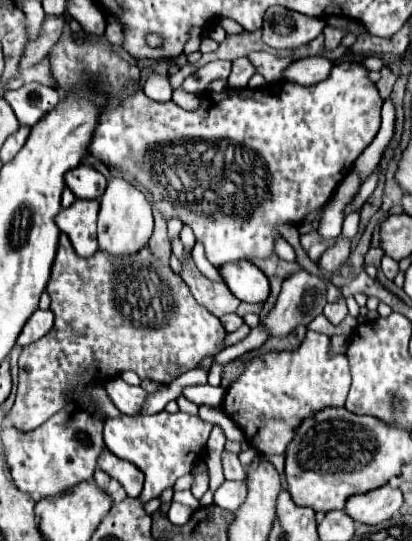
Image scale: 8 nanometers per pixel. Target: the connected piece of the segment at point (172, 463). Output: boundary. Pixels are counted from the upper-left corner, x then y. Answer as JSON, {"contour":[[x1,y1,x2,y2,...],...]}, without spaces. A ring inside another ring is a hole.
{"contour":[[155,413,155,415,119,415,109,417,103,425,103,439,111,453,117,457,131,461,145,473,145,491,141,493,141,501,147,503,153,497,159,497,163,489,173,487,173,483,191,471,193,461,201,457,205,451,209,433,213,425,209,421,201,421,199,417,191,417,185,413]]}

